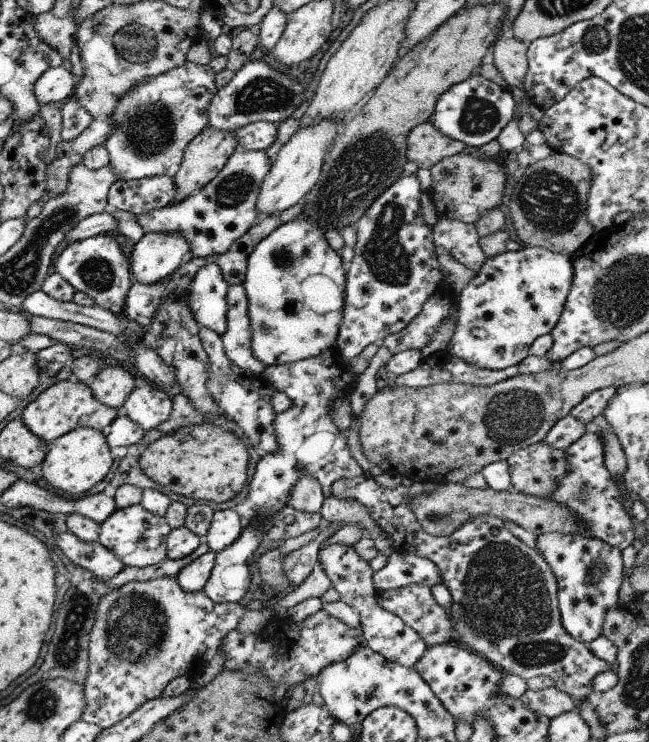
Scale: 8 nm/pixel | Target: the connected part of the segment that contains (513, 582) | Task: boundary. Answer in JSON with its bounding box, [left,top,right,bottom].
[330,476,613,706]

